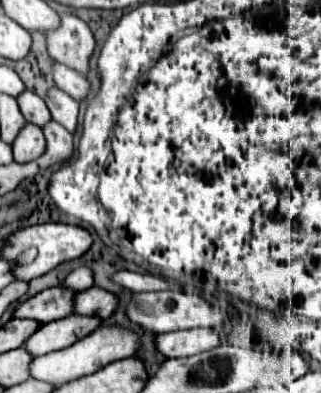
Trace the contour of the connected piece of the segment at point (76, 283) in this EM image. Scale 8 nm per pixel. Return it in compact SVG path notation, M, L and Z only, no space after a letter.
M86 267L74 269L62 283L62 287L72 289L72 291L86 291L88 287L92 287L92 271Z

